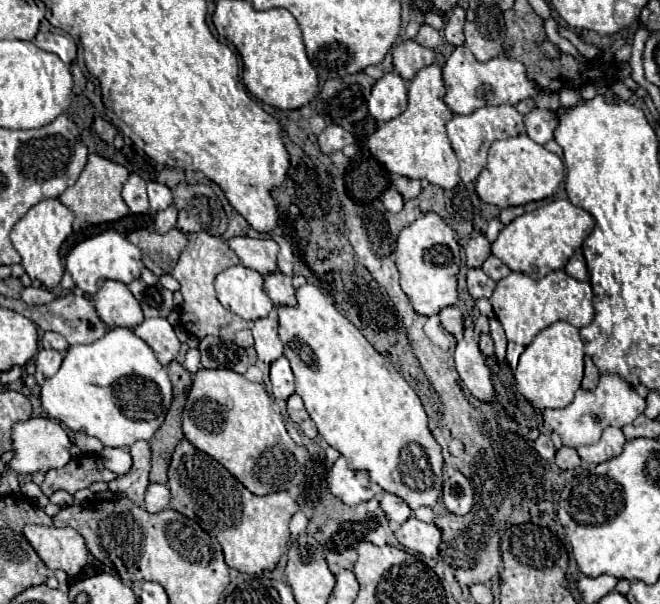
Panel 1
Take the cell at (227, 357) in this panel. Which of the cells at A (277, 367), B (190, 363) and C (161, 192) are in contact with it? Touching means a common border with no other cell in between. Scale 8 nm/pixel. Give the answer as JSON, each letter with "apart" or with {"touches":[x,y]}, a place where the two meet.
{"A":"apart","B":{"touches":[200,356]},"C":"apart"}

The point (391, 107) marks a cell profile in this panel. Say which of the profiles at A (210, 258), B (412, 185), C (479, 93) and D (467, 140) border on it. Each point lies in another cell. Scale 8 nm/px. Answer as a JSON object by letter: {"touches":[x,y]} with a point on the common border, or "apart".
{"A":"apart","B":"apart","C":"apart","D":"apart"}

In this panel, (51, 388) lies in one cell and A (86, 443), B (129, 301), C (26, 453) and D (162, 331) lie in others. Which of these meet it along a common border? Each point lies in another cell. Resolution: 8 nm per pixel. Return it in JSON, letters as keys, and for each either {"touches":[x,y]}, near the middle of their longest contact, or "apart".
{"A":{"touches":[90,435]},"B":{"touches":[121,326]},"C":{"touches":[58,421]},"D":{"touches":[150,347]}}

